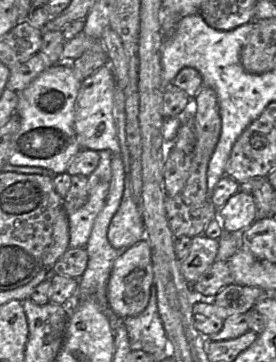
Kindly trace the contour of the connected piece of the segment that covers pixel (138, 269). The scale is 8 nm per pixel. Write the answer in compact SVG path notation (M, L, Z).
M143 239L121 252L113 264L107 283L107 300L110 308L122 319L138 315L148 305L152 284L151 248L147 239Z

